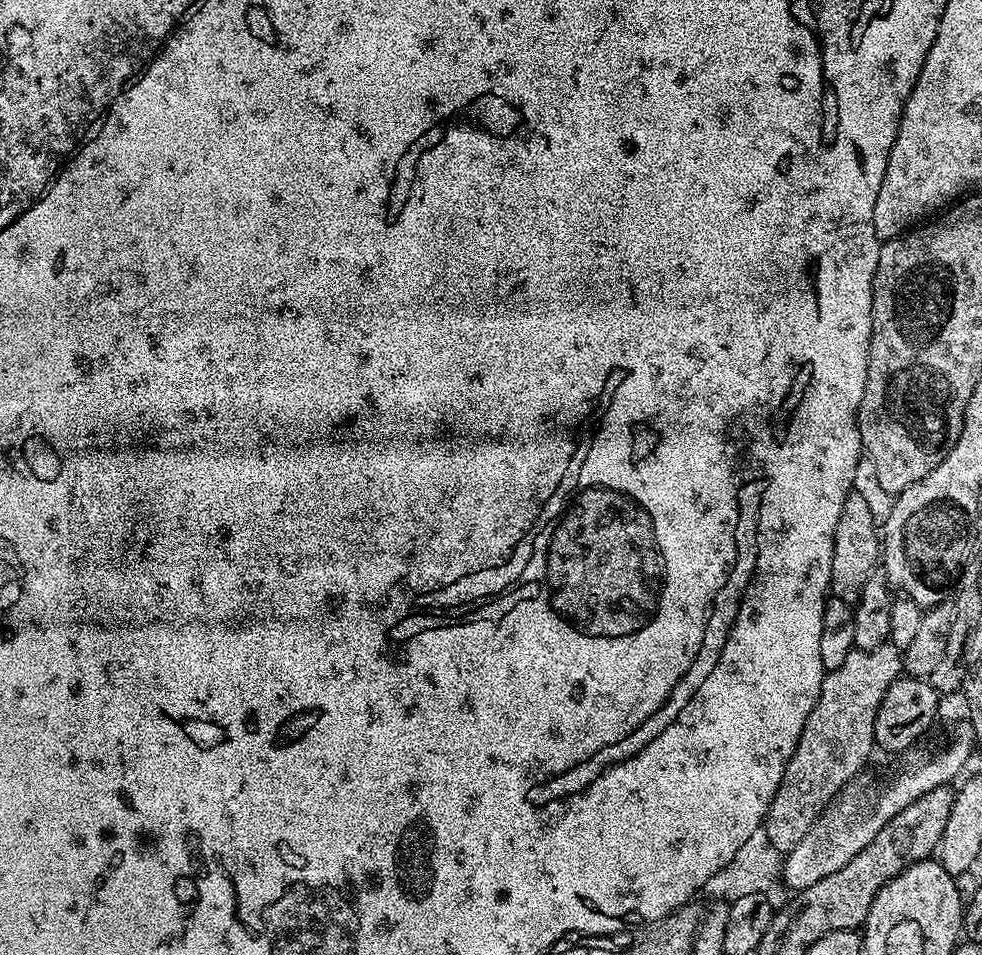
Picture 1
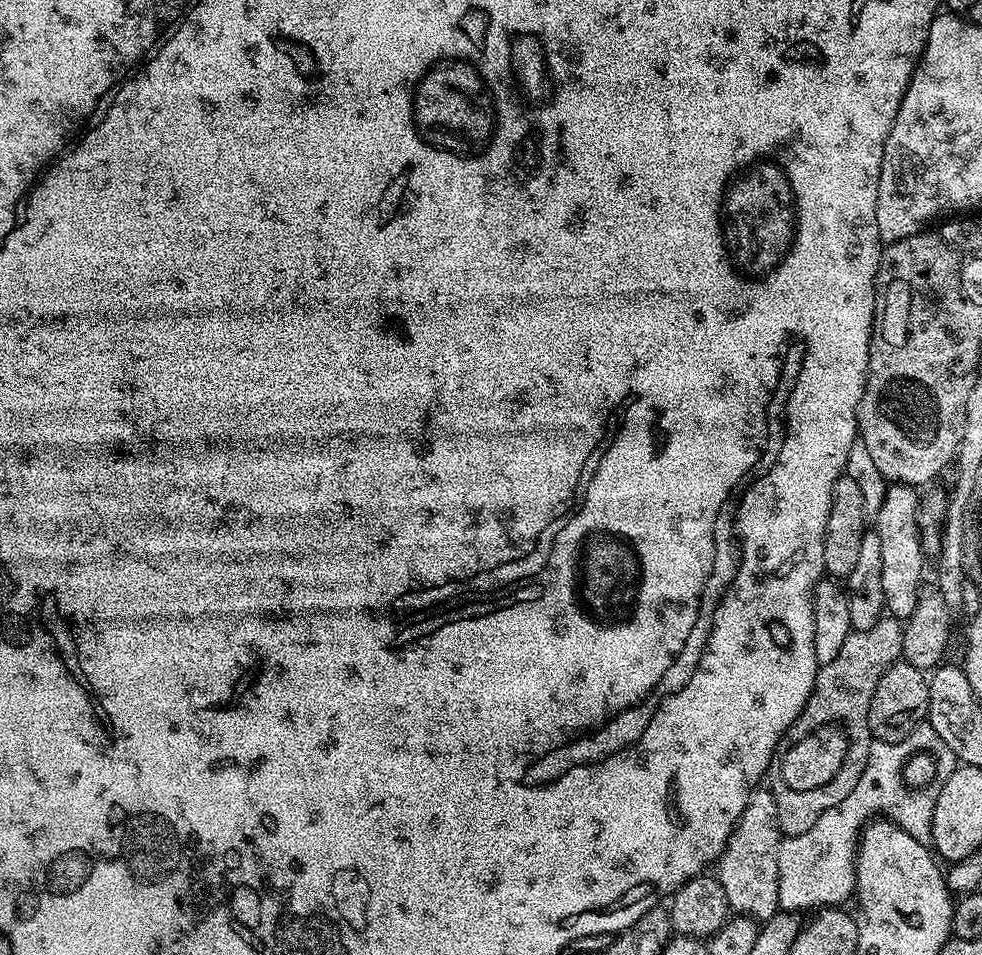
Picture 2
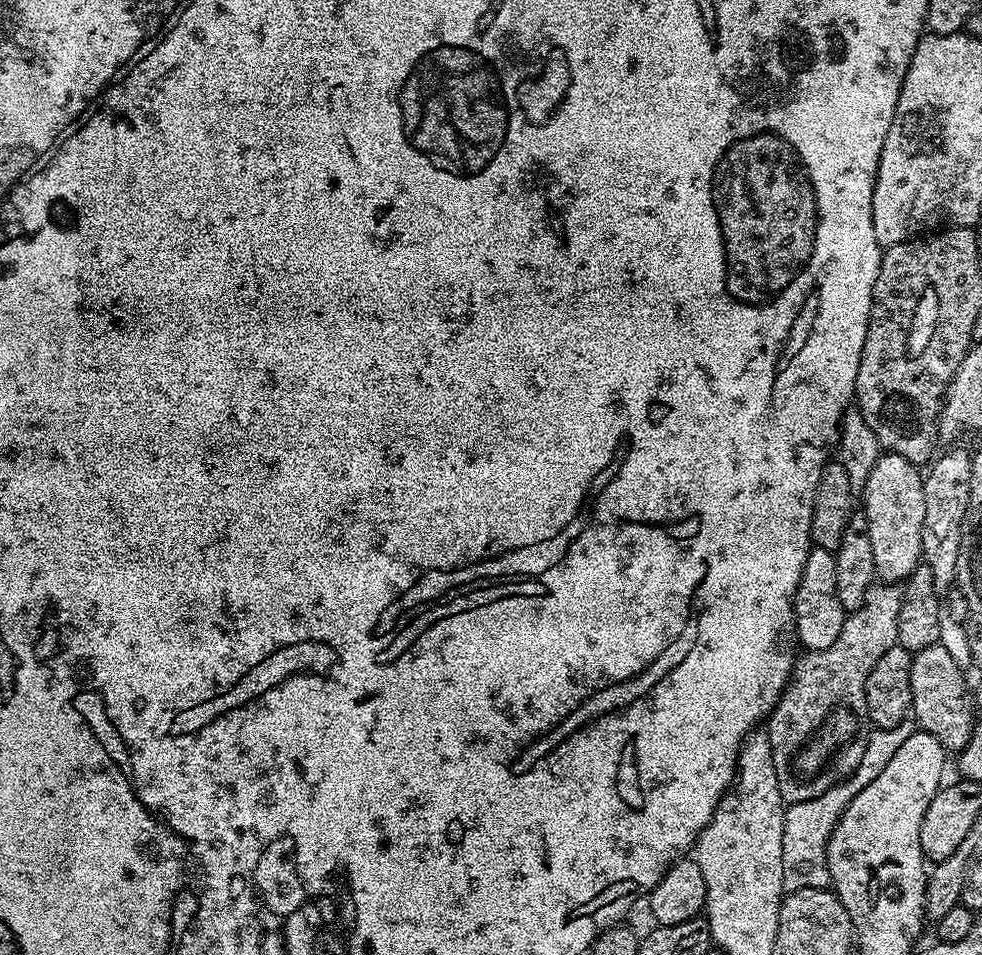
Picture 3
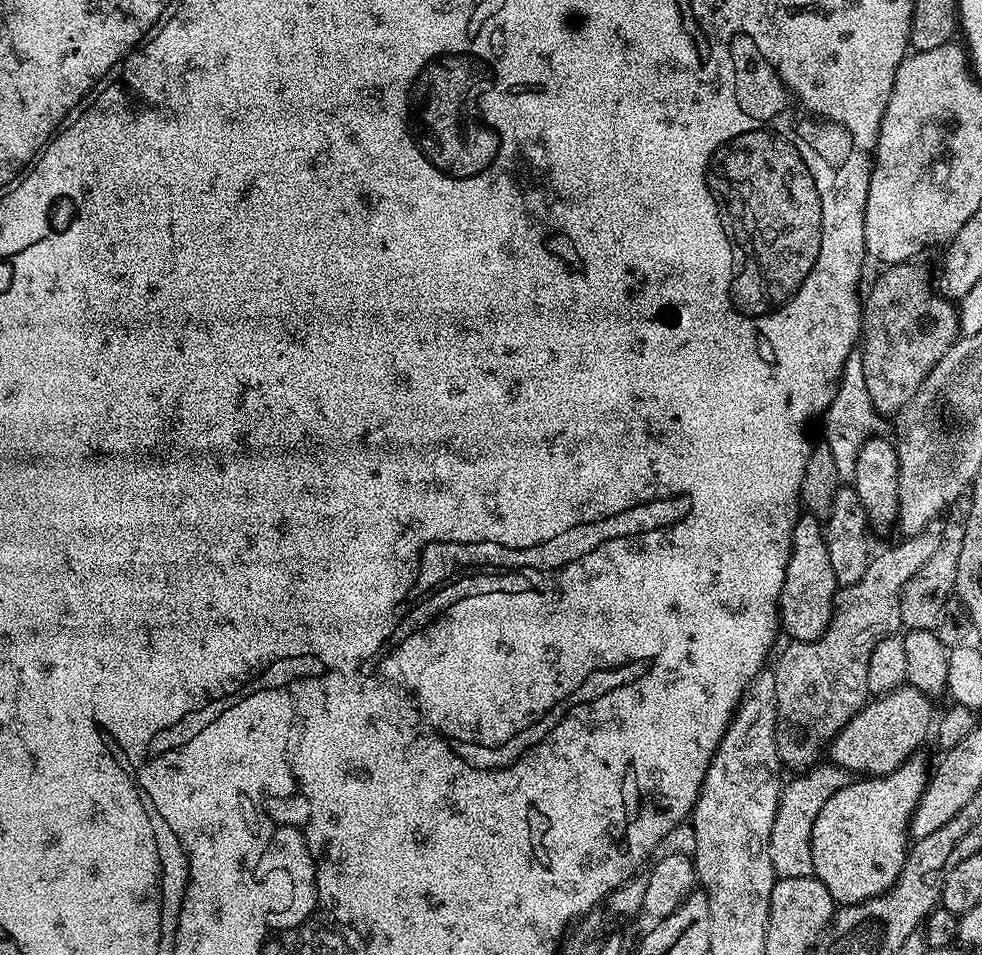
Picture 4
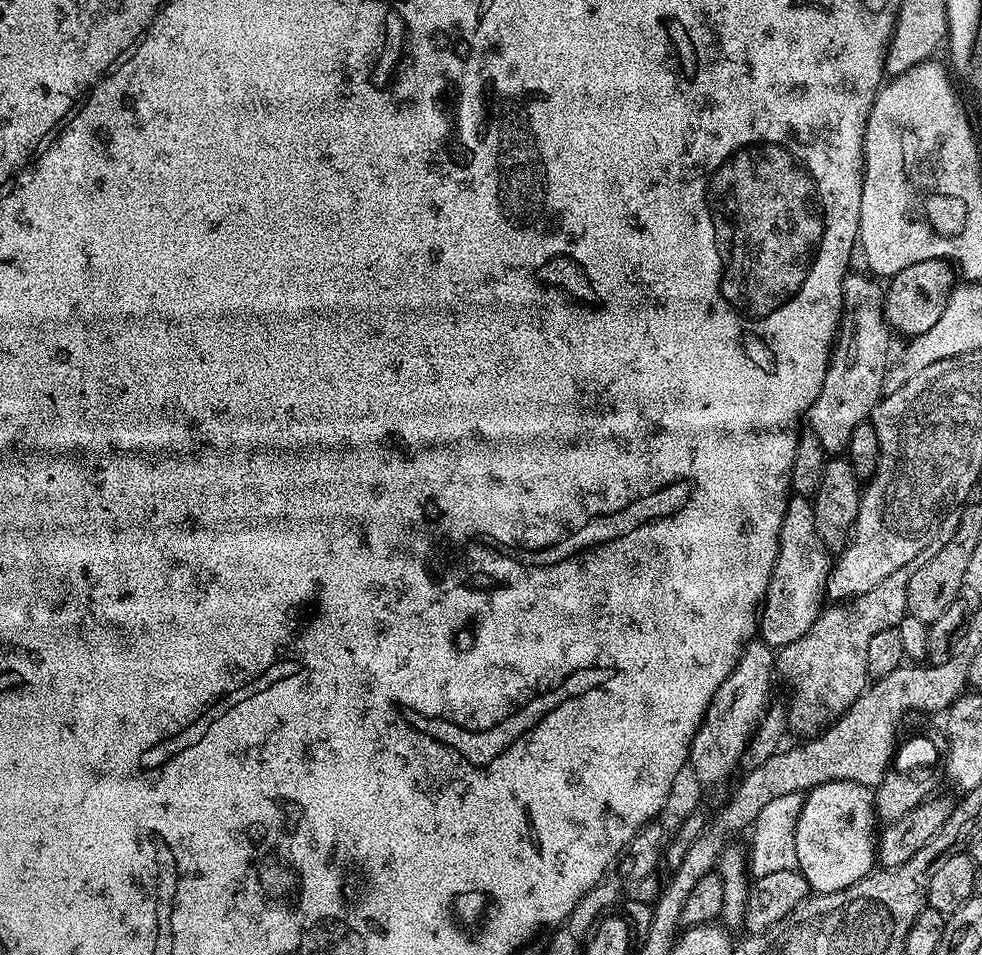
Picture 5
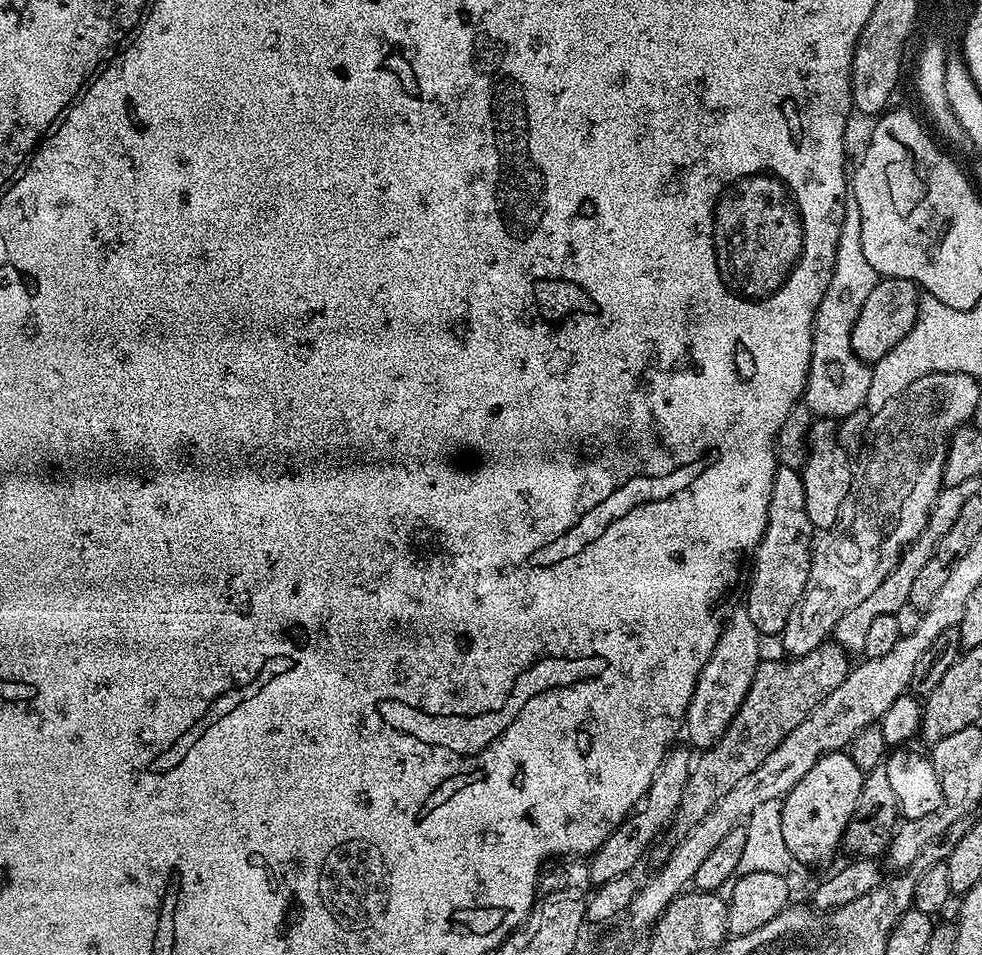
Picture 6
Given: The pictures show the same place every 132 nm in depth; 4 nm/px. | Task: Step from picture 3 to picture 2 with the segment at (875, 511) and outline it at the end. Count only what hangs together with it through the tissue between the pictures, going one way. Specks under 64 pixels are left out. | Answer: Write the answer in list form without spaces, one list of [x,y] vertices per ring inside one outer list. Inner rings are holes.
[[[889,483],[882,498],[882,510],[874,518],[874,531],[878,534],[878,542],[882,542],[882,594],[884,595],[884,606],[889,616],[895,616],[903,622],[914,612],[914,606],[920,597],[920,589],[924,576],[924,559],[926,553],[924,545],[920,542],[920,526],[918,517],[920,514],[921,497],[916,497],[917,489],[910,484]]]

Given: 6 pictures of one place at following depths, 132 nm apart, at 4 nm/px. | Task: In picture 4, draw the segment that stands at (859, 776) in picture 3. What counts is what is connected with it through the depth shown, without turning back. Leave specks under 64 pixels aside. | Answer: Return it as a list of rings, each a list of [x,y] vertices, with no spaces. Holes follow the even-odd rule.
[[[831,762],[813,767],[803,774],[796,774],[792,781],[785,783],[780,790],[780,801],[774,818],[774,830],[770,830],[770,862],[774,866],[777,877],[802,878],[812,875],[812,855],[810,854],[810,838],[814,818],[826,806],[826,801],[839,788],[845,788],[850,782],[850,774],[845,768],[838,768]]]

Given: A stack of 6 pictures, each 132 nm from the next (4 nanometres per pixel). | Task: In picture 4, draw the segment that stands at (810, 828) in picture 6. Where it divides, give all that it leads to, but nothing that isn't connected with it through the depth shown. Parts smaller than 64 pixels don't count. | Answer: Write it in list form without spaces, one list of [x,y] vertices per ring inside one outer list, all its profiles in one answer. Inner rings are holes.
[[[917,754],[910,757],[902,766],[898,766],[893,772],[888,772],[884,776],[869,776],[867,778],[853,779],[845,788],[839,790],[826,801],[826,806],[822,806],[818,818],[814,818],[814,826],[812,827],[812,837],[810,838],[810,854],[812,855],[812,875],[822,882],[822,886],[826,886],[826,890],[830,890],[833,901],[837,905],[846,904],[863,904],[865,900],[880,896],[883,892],[894,886],[894,882],[898,878],[898,874],[904,865],[904,859],[908,857],[908,849],[910,847],[910,825],[912,815],[918,806],[918,802],[924,793],[924,787],[928,785],[928,777],[930,775],[930,764],[923,760],[923,755]]]

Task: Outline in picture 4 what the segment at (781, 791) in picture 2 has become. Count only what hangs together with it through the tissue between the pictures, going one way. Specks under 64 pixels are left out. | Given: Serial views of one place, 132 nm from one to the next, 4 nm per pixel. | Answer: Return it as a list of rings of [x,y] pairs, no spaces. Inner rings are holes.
[[[920,532],[901,541],[885,552],[877,551],[866,566],[866,574],[837,591],[828,628],[817,640],[789,643],[789,648],[777,658],[774,665],[778,698],[776,749],[785,769],[811,769],[842,726],[868,703],[866,670],[870,670],[870,654],[874,654],[874,646],[884,636],[901,631],[902,590],[922,570],[930,554],[934,554],[940,532]]]

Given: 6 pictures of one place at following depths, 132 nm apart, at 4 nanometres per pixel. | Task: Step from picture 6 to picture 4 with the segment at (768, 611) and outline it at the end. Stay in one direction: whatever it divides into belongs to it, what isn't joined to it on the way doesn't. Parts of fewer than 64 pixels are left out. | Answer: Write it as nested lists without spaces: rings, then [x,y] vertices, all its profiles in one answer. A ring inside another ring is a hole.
[[[802,514],[796,519],[792,553],[786,566],[786,578],[782,582],[779,627],[783,631],[785,628],[792,635],[793,641],[817,640],[828,628],[837,591],[834,570],[830,566],[830,553],[826,551],[821,517]]]

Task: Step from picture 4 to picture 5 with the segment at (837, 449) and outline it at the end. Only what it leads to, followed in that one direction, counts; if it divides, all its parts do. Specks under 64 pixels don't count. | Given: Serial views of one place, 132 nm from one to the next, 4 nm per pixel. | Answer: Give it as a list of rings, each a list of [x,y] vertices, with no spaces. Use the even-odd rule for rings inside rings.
[[[852,270],[844,277],[842,286],[844,313],[840,315],[840,331],[836,334],[832,357],[828,360],[826,382],[822,382],[822,390],[818,390],[818,398],[814,398],[814,406],[810,406],[806,417],[807,427],[814,434],[818,434],[818,442],[822,442],[825,453],[828,454],[847,453],[850,434],[854,434],[854,426],[865,423],[876,409],[880,397],[885,395],[884,369],[890,363],[890,355],[888,356],[890,329],[884,320],[884,288],[879,279],[861,272]]]

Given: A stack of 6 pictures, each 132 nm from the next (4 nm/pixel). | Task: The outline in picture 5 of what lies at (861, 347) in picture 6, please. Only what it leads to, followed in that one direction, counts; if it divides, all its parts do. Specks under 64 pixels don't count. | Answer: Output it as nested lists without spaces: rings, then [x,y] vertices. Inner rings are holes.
[[[927,260],[914,262],[914,266],[906,266],[906,270],[898,270],[898,274],[890,277],[884,288],[884,320],[889,329],[893,333],[901,332],[904,338],[926,334],[938,322],[952,289],[957,287],[957,277],[954,272],[952,277],[951,271],[943,260]]]

